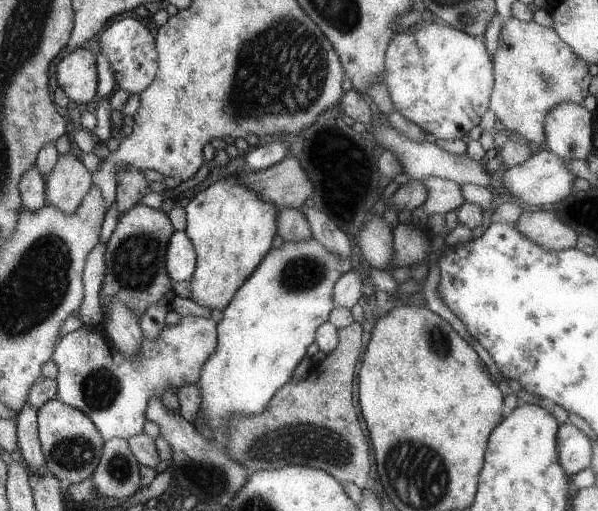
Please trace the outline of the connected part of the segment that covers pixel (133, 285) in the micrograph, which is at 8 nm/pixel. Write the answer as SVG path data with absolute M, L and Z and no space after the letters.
M138 203L125 211L117 220L117 226L107 242L106 269L100 290L101 306L105 313L105 305L110 298L121 299L140 318L147 307L157 303L172 288L172 281L167 272L165 262L167 247L171 235L175 232L168 214L143 203Z

